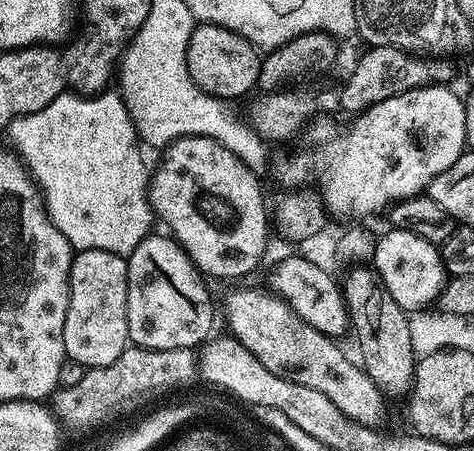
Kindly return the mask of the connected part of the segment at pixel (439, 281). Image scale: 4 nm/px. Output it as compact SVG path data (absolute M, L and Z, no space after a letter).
M388 229L388 234L379 234L373 255L374 273L384 290L406 312L428 309L443 292L449 275L443 268L443 256L436 243L425 240L413 232Z

